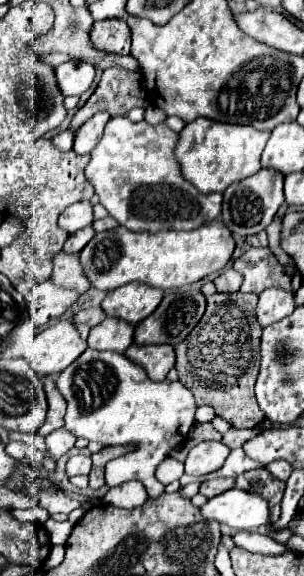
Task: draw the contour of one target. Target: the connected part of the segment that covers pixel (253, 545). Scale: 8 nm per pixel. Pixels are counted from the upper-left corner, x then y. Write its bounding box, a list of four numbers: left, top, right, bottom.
[231,532,287,554]

